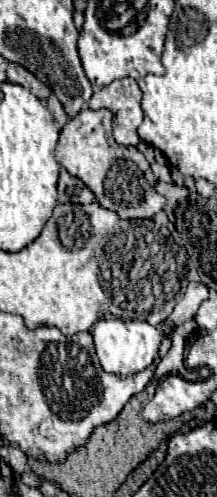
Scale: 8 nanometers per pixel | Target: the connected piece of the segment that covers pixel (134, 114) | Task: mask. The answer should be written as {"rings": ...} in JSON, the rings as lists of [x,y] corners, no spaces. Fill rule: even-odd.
{"rings":[[[117,79],[101,89],[97,89],[87,101],[89,109],[107,107],[115,119],[115,141],[121,145],[139,145],[137,127],[143,121],[141,111],[141,89],[133,79]]]}

